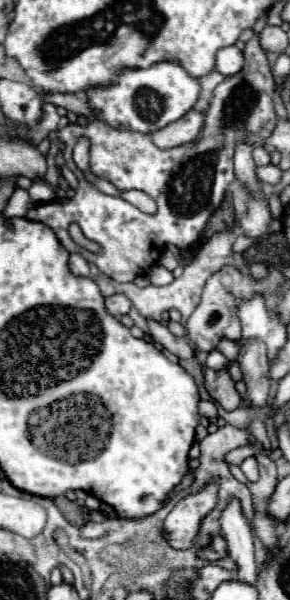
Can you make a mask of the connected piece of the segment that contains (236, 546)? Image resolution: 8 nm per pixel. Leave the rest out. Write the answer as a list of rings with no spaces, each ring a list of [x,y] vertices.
[[[231,498],[227,508],[223,510],[221,518],[221,532],[227,542],[227,554],[237,562],[237,578],[243,578],[243,582],[257,582],[255,572],[255,558],[253,558],[253,532],[249,526],[249,520],[243,514],[241,502],[237,498]]]

